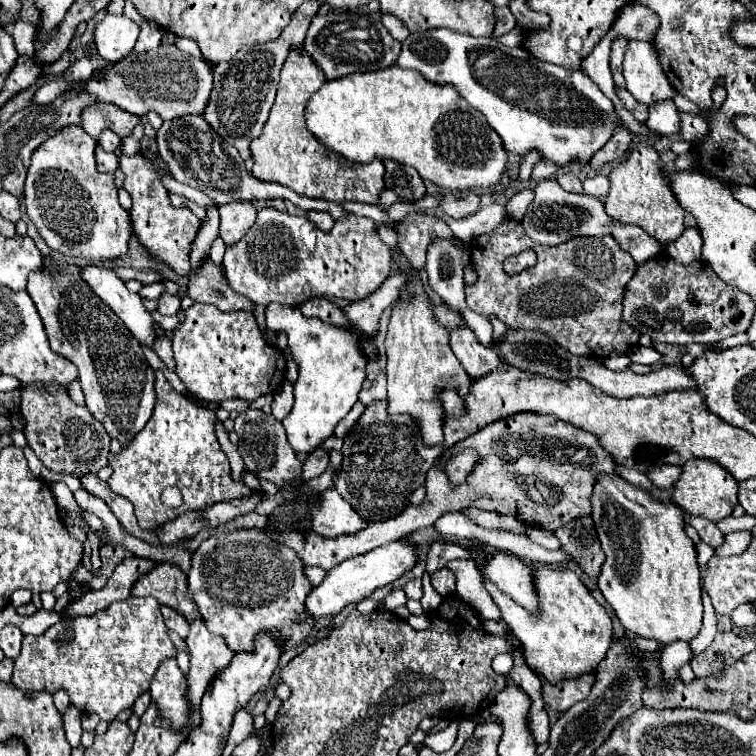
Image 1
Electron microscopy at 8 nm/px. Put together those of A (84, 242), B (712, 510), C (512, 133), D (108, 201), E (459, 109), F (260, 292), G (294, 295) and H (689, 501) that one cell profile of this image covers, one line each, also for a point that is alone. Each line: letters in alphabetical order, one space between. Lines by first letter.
A D
B H
C
E
F G

